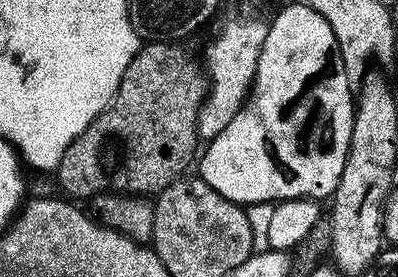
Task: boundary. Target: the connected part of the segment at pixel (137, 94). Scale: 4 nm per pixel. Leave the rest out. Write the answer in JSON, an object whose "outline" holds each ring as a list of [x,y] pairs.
{"outline":[[[146,42],[134,54],[134,59],[128,64],[128,68],[124,72],[124,76],[120,80],[120,84],[114,93],[114,99],[109,102],[106,109],[99,114],[97,120],[92,123],[88,129],[78,138],[74,139],[74,143],[66,149],[64,156],[60,160],[56,177],[58,177],[58,186],[63,195],[70,200],[79,200],[78,198],[93,199],[95,194],[103,192],[121,192],[126,196],[156,196],[164,188],[168,188],[168,184],[172,184],[178,178],[183,177],[187,173],[186,165],[190,162],[190,157],[195,154],[200,146],[198,137],[198,113],[206,100],[208,93],[208,79],[204,73],[203,67],[198,66],[190,59],[190,54],[185,50],[185,45],[175,44],[172,42]]]}

